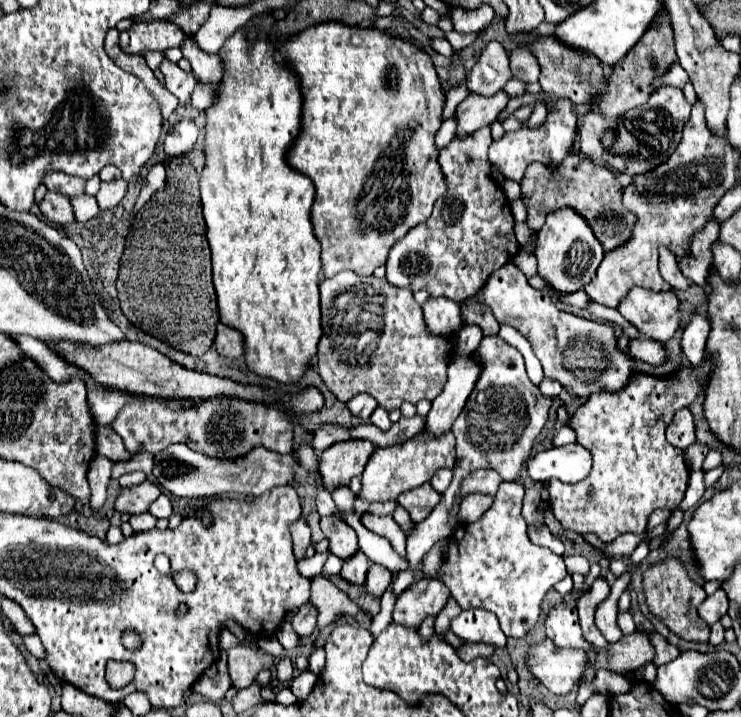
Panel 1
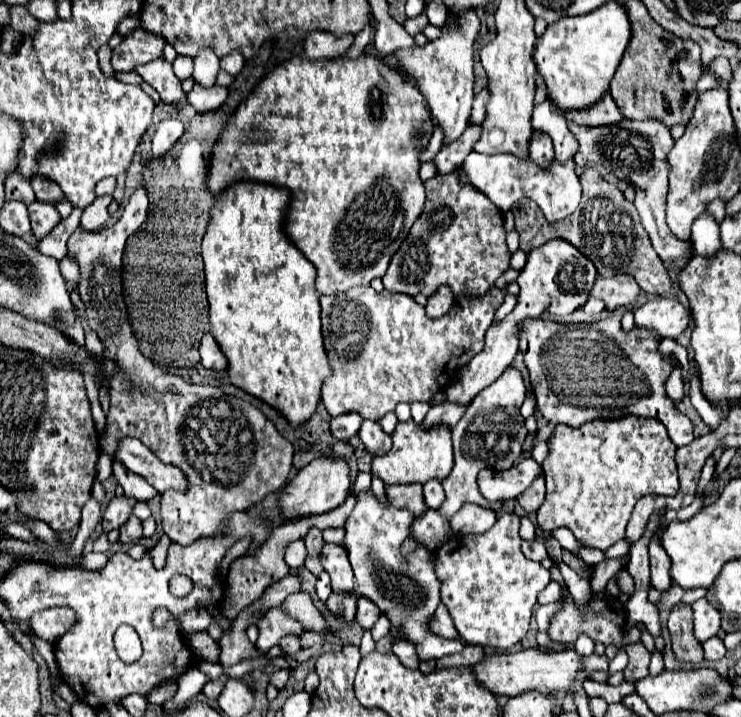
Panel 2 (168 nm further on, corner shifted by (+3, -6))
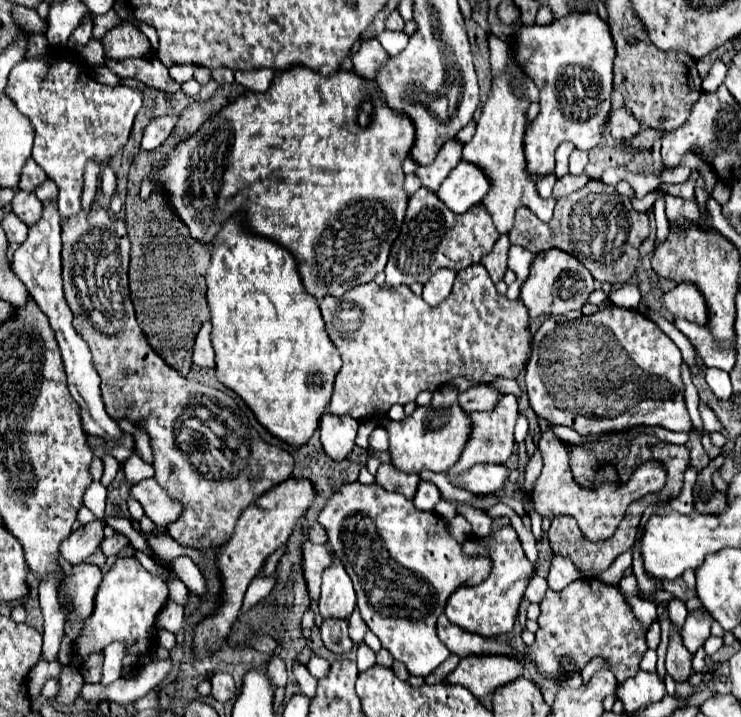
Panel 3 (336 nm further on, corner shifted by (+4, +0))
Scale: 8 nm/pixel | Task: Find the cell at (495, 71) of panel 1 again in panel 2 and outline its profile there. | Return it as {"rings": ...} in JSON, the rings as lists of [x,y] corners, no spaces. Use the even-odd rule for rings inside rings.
{"rings":[[[486,88],[474,98],[474,108],[472,108],[470,124],[480,126],[480,124],[484,122],[484,114],[486,114],[486,98],[488,98],[488,90],[486,90]]]}

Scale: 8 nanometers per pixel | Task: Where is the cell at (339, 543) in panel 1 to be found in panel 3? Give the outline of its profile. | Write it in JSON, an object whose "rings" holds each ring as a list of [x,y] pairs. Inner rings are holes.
{"rings":[[[333,556],[333,564],[323,572],[319,612],[323,618],[349,618],[355,608],[355,592],[341,560]]]}

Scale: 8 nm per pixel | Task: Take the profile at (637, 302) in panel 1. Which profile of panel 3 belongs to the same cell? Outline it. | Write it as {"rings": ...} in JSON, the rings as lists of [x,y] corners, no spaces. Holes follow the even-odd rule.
{"rings":[[[679,284],[673,290],[665,292],[661,306],[673,318],[685,318],[693,324],[707,324],[707,308],[701,292],[693,284]]]}

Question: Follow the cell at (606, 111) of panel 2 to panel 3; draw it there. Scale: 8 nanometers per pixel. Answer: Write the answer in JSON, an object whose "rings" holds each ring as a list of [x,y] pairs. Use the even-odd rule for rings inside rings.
{"rings":[[[613,106],[609,112],[607,128],[611,130],[611,136],[617,140],[631,140],[633,136],[639,134],[641,124],[623,106]]]}

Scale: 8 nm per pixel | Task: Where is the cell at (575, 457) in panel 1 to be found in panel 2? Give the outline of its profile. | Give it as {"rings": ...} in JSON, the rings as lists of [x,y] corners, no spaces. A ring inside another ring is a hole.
{"rings":[[[532,458],[518,462],[508,470],[486,468],[478,474],[478,486],[480,486],[482,496],[486,496],[490,502],[510,500],[510,498],[520,496],[540,470],[542,468]]]}

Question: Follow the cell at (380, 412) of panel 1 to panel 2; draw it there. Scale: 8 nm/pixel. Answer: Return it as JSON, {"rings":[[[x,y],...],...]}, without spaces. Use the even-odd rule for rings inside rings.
{"rings":[[[364,420],[362,426],[360,426],[360,440],[364,442],[366,450],[374,456],[382,456],[390,450],[392,446],[392,438],[380,428],[378,422],[370,422],[370,420]]]}

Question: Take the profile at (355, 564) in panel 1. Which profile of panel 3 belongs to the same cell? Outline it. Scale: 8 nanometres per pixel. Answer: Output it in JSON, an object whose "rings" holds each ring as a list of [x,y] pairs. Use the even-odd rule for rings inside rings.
{"rings":[[[323,620],[321,638],[323,638],[323,644],[335,654],[345,654],[353,646],[353,642],[349,640],[347,620]]]}

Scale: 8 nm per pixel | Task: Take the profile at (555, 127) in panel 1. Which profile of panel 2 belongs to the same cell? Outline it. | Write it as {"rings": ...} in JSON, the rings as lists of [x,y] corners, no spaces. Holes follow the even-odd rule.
{"rings":[[[472,152],[466,158],[466,162],[462,164],[460,184],[470,184],[476,190],[480,190],[502,212],[508,212],[514,202],[518,202],[522,198],[530,198],[542,208],[548,222],[558,222],[558,220],[564,220],[566,216],[570,216],[578,208],[580,194],[582,194],[580,180],[578,180],[572,160],[566,162],[564,166],[554,162],[552,170],[542,172],[542,170],[538,170],[538,166],[534,166],[534,162],[530,162],[530,158],[518,162],[518,158],[504,156],[504,154],[486,156],[486,154]]]}

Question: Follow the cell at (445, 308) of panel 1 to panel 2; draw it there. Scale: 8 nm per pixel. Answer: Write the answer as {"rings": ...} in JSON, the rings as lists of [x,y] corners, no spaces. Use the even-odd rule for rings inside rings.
{"rings":[[[440,286],[440,288],[436,290],[436,294],[432,294],[432,296],[428,298],[426,314],[430,314],[430,318],[438,318],[438,316],[446,314],[452,304],[454,304],[454,294],[450,292],[448,286]]]}

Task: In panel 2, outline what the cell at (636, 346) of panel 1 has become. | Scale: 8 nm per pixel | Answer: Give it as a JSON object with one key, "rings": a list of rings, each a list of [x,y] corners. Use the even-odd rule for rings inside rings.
{"rings":[[[678,364],[678,366],[672,370],[672,374],[670,374],[668,382],[666,382],[668,396],[670,396],[674,402],[682,402],[682,398],[686,396],[686,392],[684,392],[684,384],[682,384],[682,380],[680,380],[680,372],[682,372],[682,366]]]}

